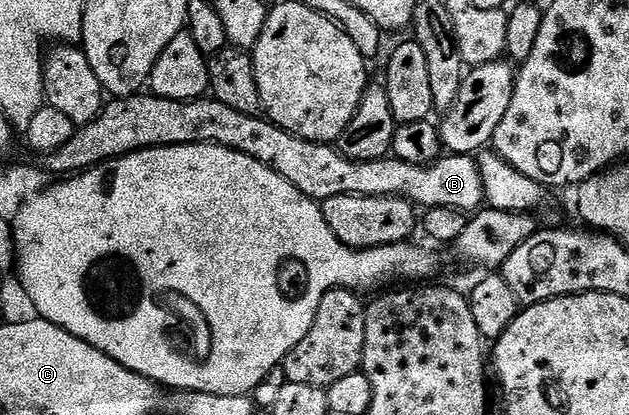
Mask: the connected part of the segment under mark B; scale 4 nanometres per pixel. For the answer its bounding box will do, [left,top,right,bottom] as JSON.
[48,92,484,212]

